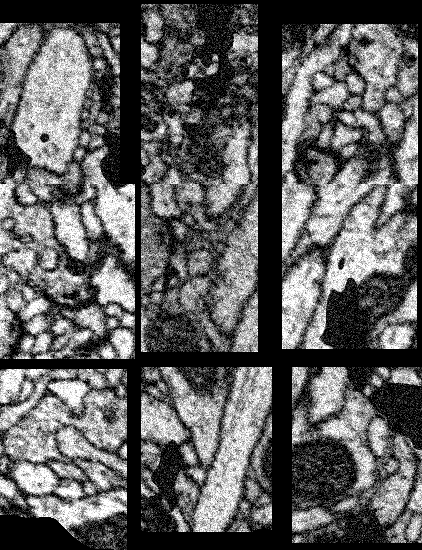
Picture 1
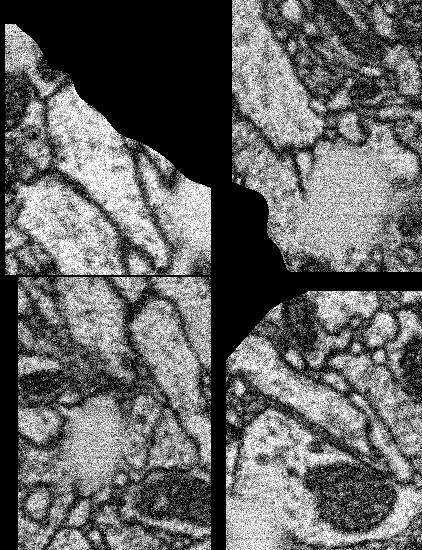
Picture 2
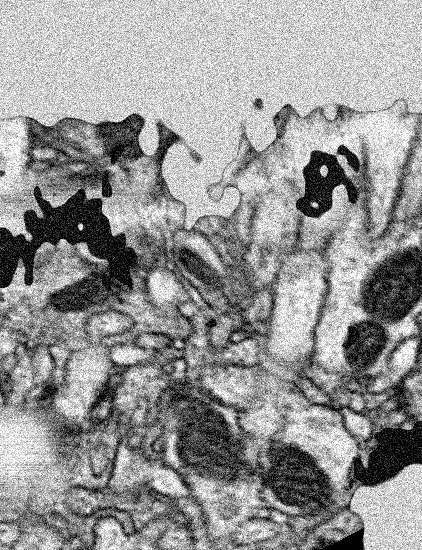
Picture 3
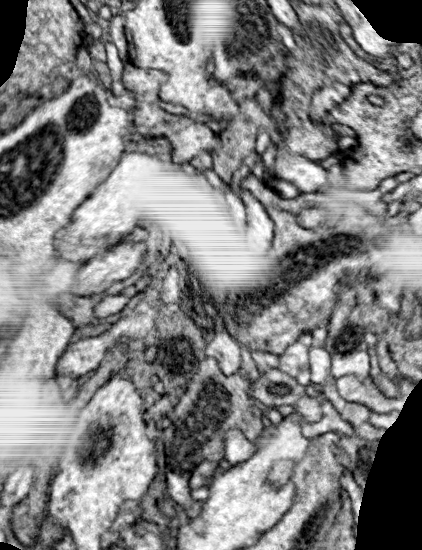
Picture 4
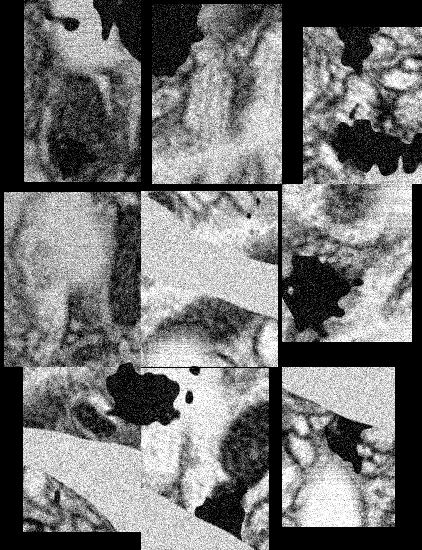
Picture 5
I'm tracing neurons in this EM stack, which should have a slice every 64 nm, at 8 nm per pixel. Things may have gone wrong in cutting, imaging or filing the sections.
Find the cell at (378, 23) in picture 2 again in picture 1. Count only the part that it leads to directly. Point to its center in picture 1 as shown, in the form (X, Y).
(178, 95)

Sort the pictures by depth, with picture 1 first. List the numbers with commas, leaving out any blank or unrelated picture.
1, 2, 3, 5, 4

